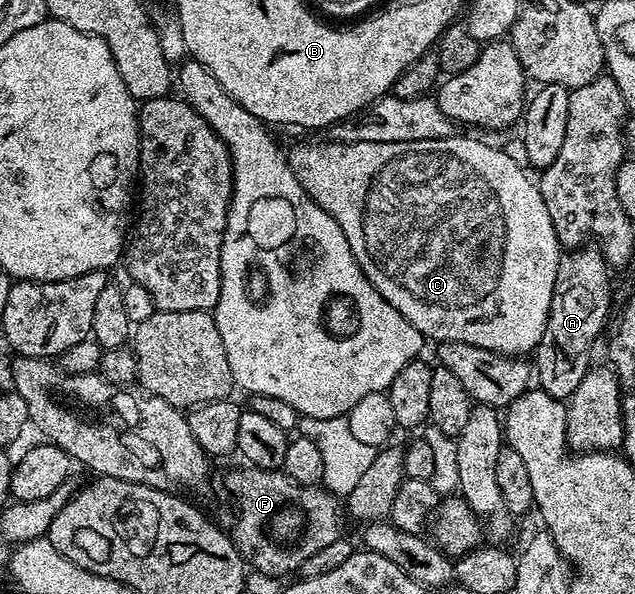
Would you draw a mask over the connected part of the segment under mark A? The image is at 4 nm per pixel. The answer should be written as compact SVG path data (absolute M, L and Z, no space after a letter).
M591 245L568 250L560 258L545 333L541 333L541 341L533 352L538 390L549 393L549 397L560 401L570 399L573 389L577 389L592 366L591 346L598 341L611 311L611 283L607 280L607 271L609 264L602 251Z

